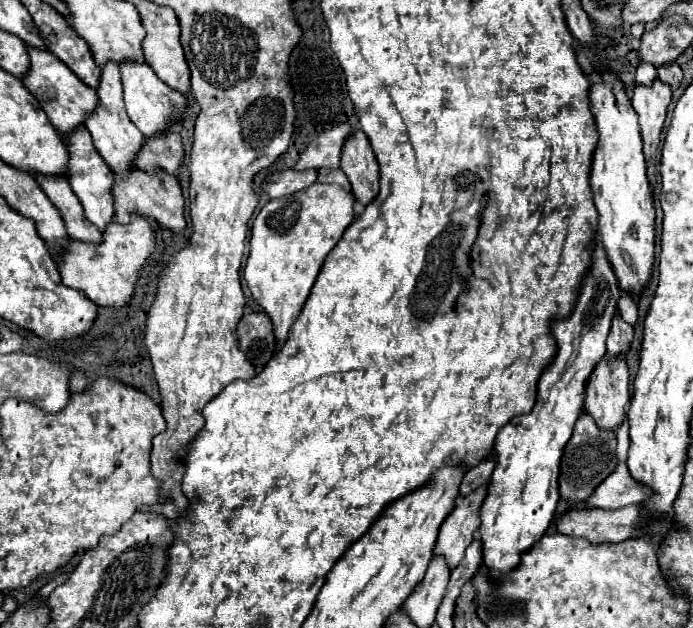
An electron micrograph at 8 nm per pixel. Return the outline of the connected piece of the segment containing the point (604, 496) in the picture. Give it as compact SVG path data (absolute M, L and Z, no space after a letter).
M626 420L620 426L620 430L616 430L616 438L615 453L618 456L618 466L604 482L600 482L600 486L596 486L596 490L590 494L590 498L584 500L586 508L604 508L604 510L614 508L616 510L616 508L622 508L628 504L644 502L650 494L646 490L646 486L640 486L638 482L634 482L634 478L628 472L626 461L630 438L629 424Z

